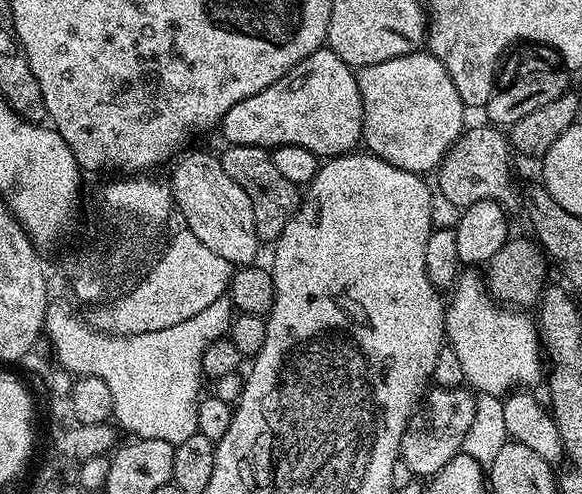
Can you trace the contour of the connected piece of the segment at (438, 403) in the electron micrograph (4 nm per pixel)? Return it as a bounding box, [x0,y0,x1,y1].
[398,386,476,476]

